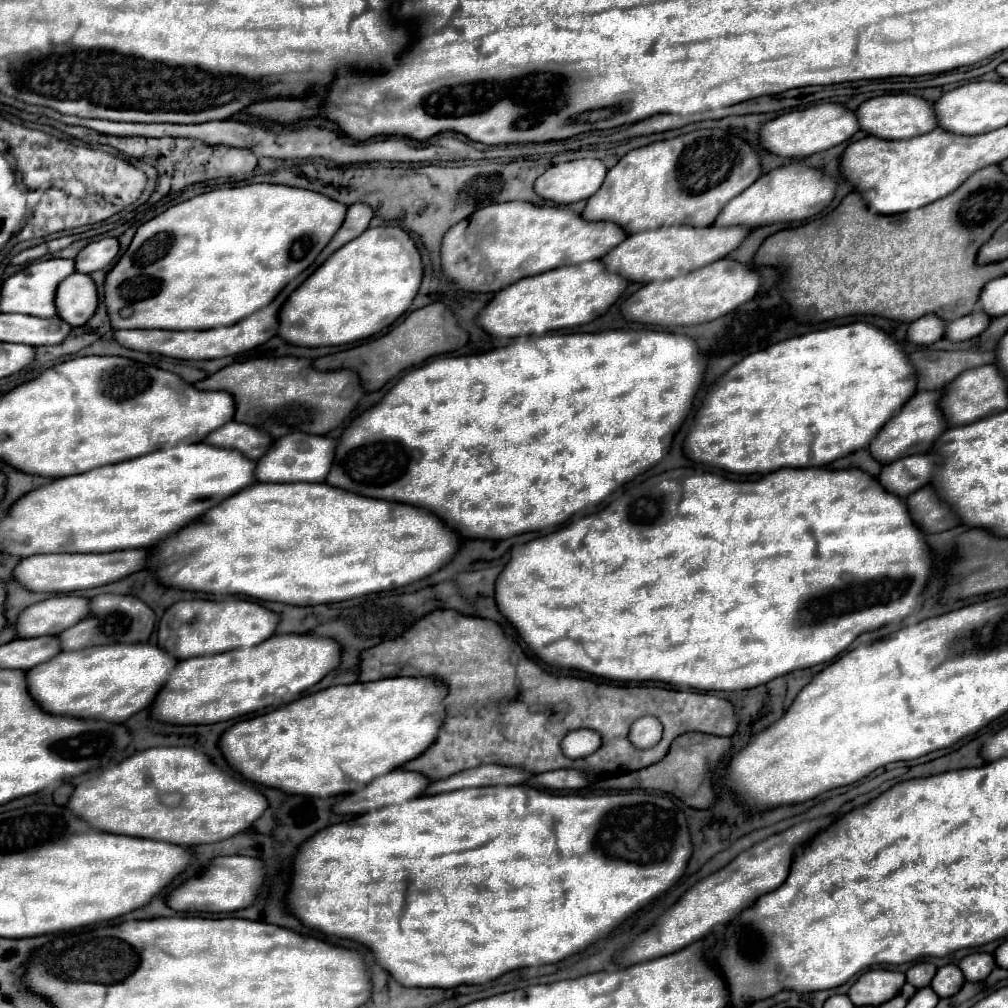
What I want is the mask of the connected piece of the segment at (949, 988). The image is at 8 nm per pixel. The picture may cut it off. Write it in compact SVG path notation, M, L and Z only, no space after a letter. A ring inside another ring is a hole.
M945 965L933 977L931 989L937 991L939 997L953 997L955 993L959 993L963 983L965 983L965 977L961 975L961 969L957 965Z

